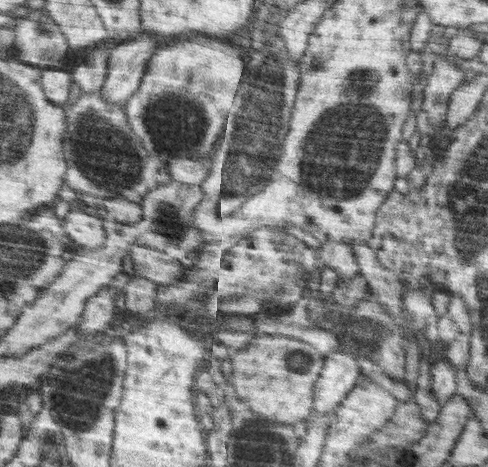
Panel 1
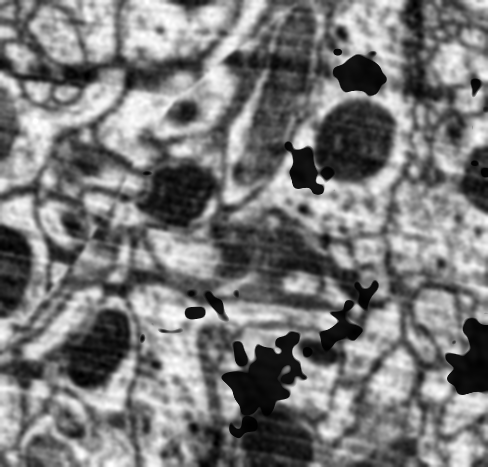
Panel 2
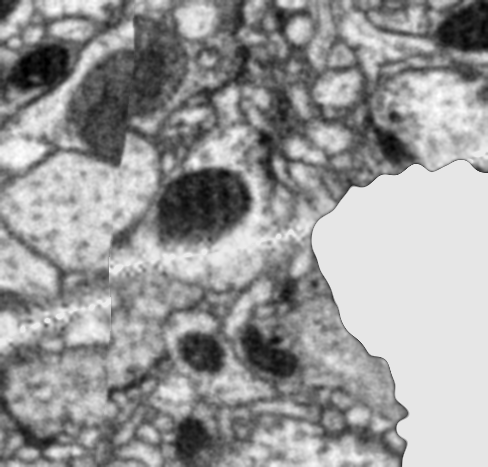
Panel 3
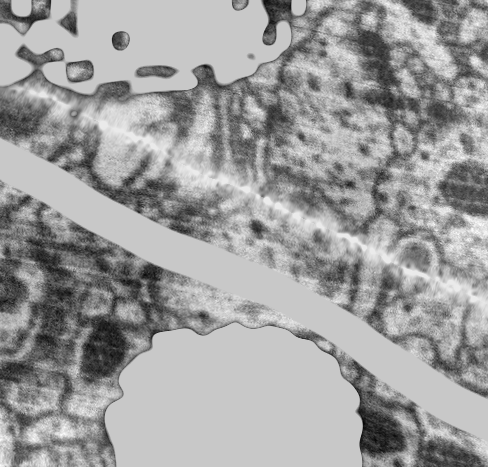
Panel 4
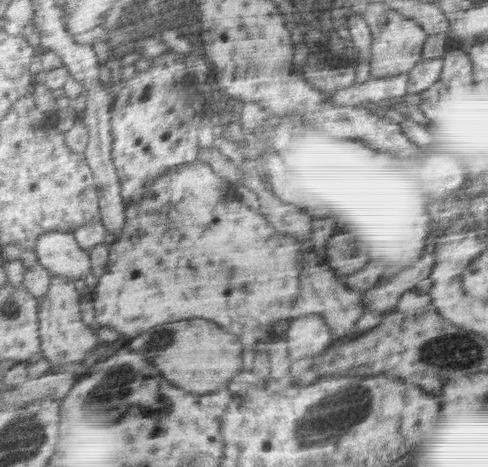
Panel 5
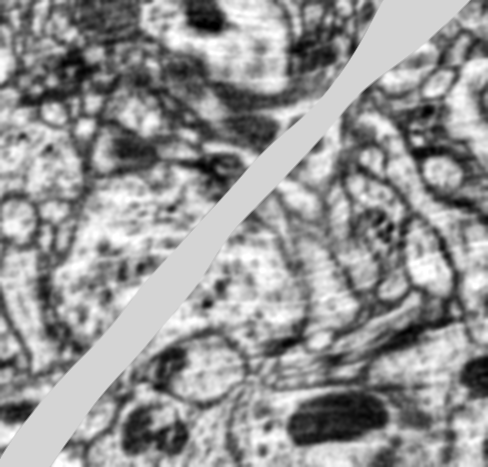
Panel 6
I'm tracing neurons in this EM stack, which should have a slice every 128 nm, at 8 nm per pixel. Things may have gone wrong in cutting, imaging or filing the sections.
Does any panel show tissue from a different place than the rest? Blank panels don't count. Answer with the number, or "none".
3

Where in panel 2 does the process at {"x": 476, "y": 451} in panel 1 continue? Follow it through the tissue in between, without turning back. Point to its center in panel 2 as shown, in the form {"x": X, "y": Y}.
{"x": 465, "y": 450}

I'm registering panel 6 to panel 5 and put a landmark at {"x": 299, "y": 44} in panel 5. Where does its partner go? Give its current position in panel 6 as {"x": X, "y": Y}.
{"x": 301, "y": 46}

